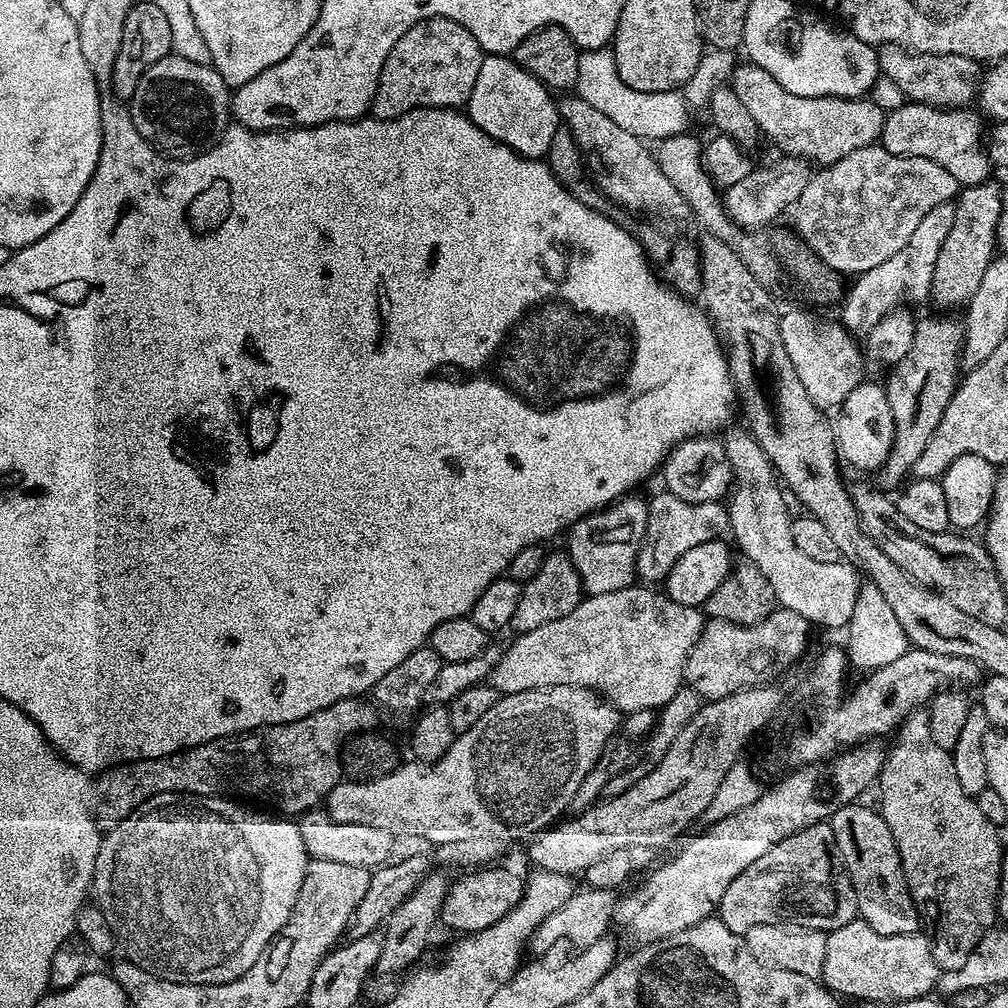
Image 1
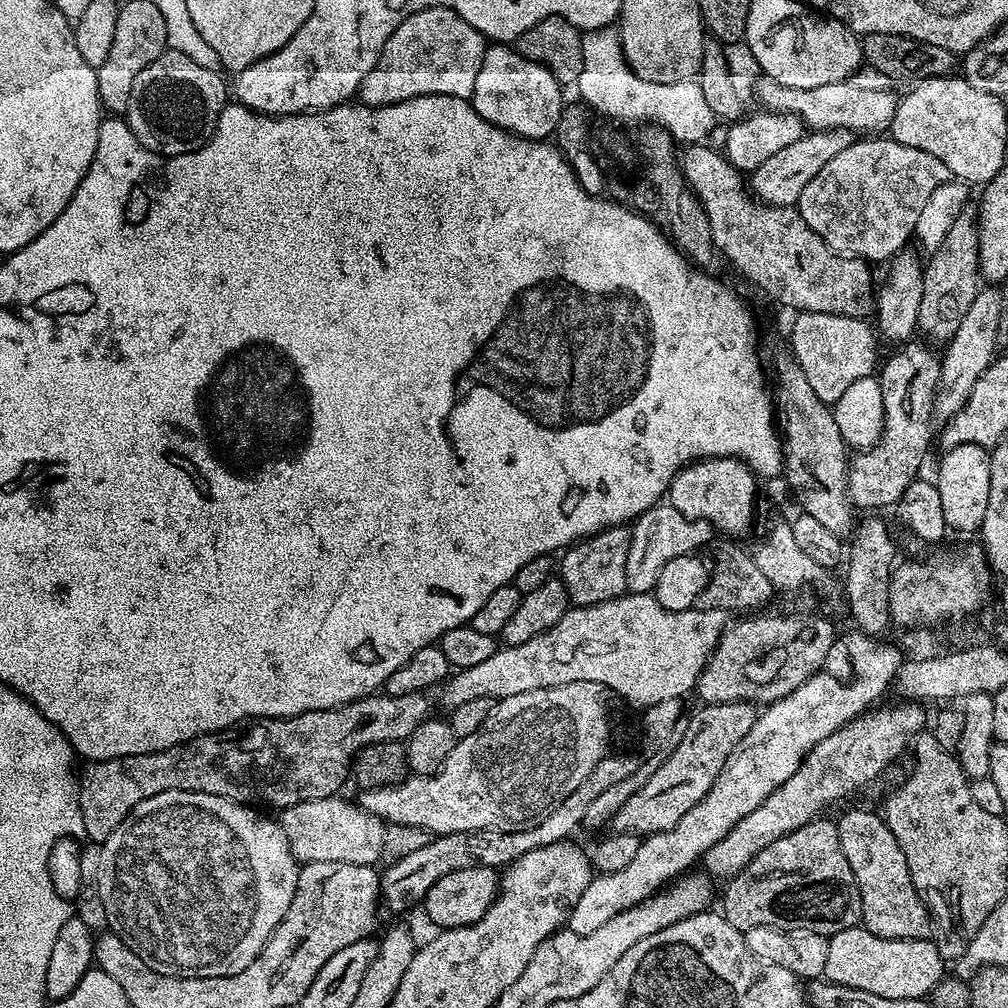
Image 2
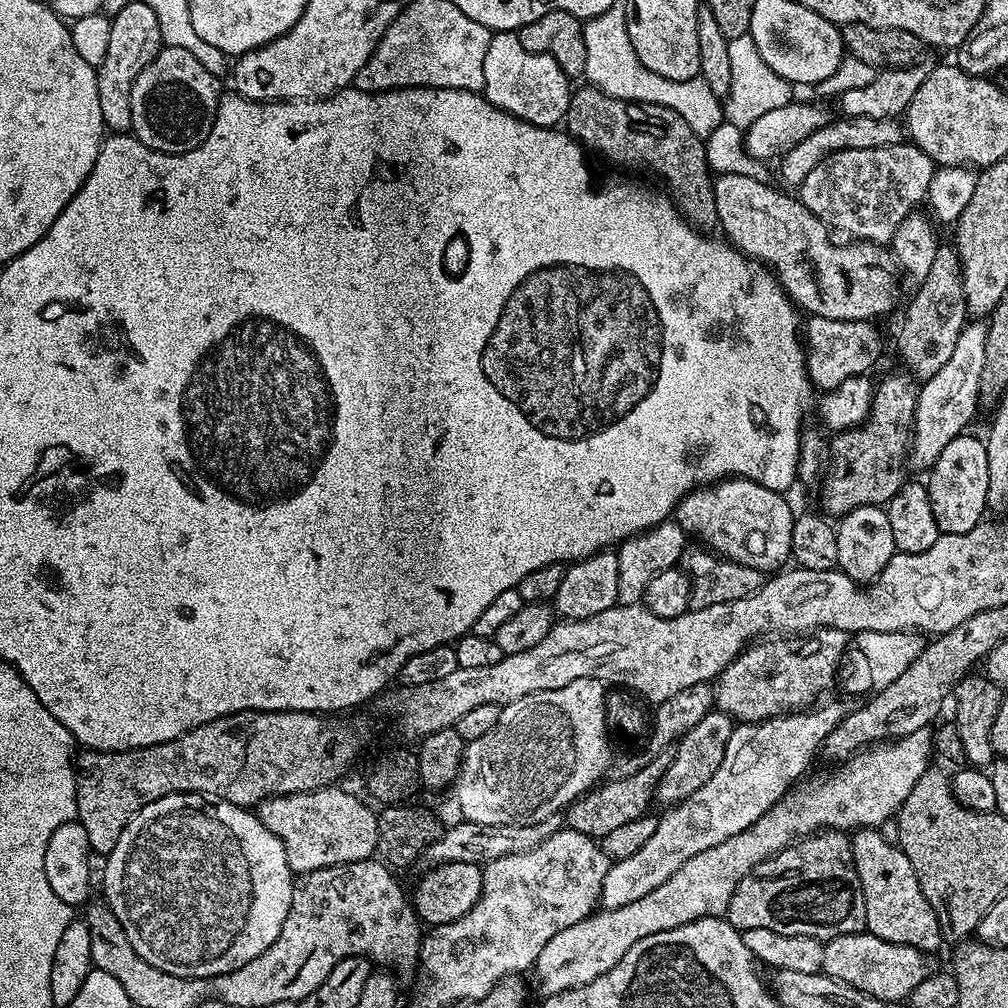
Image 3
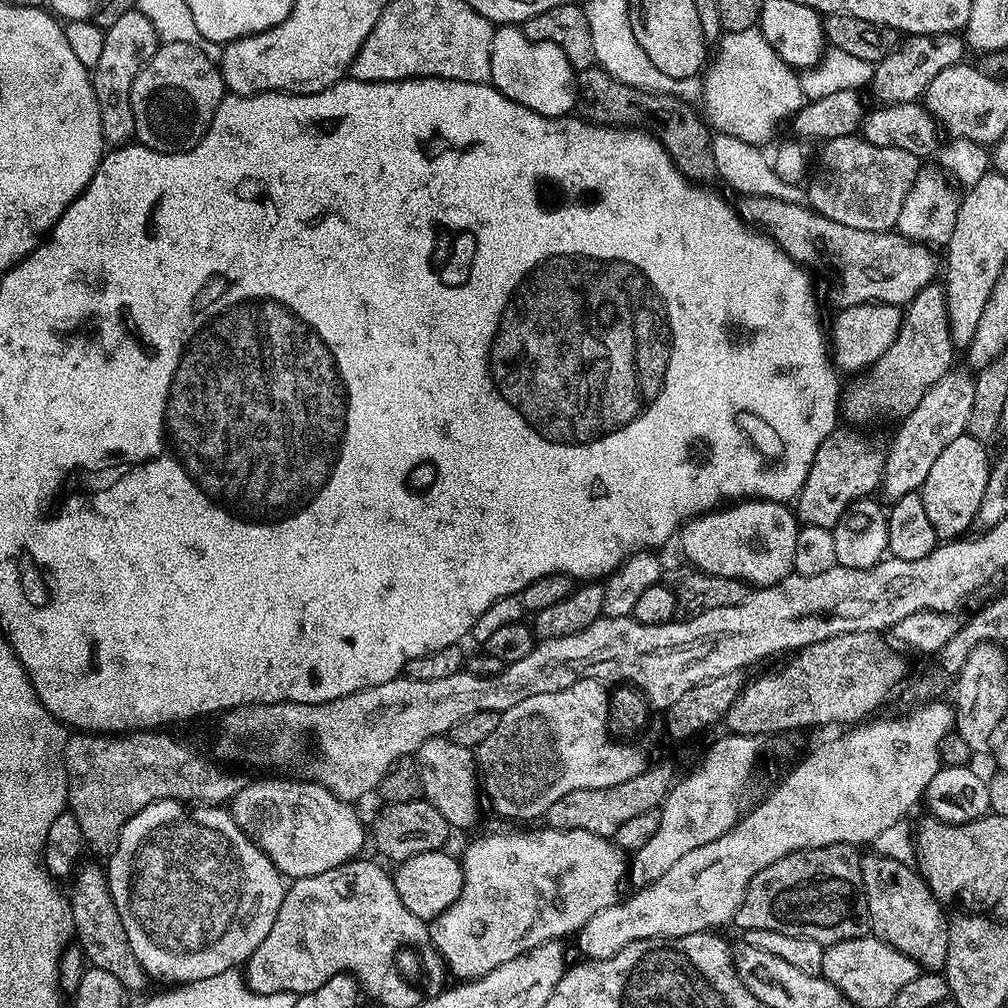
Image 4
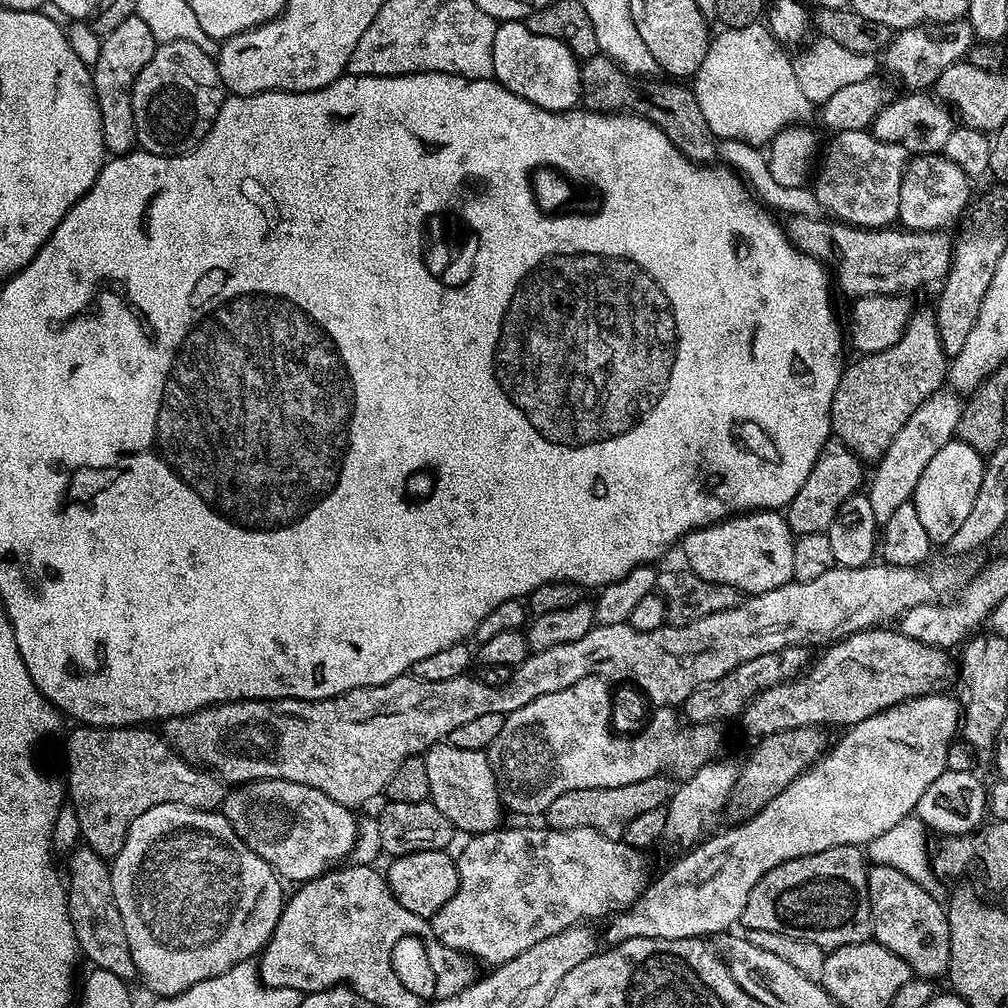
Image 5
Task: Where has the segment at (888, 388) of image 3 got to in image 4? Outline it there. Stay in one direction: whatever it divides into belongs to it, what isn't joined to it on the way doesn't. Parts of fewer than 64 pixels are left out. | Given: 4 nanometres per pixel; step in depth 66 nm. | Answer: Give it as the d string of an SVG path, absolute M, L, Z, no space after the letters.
M837 426L833 432L818 446L814 454L814 462L804 479L804 485L800 488L800 495L794 504L794 511L801 525L822 526L823 528L835 529L836 523L844 517L848 507L873 495L872 491L879 489L884 482L884 459L885 449L876 440L855 432L852 428Z

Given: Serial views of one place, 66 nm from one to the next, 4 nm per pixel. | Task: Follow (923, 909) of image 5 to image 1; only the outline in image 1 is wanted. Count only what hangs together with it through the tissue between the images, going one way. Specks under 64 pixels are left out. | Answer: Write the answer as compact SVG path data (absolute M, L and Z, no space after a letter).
M864 802L845 804L830 818L834 852L839 863L847 872L854 886L854 898L859 919L865 920L878 934L893 936L894 934L910 934L921 927L920 913L916 911L916 903L908 889L908 883L902 870L902 862L898 854L898 846L894 842L894 834L890 834L890 826L886 826L883 816L875 807L867 808Z

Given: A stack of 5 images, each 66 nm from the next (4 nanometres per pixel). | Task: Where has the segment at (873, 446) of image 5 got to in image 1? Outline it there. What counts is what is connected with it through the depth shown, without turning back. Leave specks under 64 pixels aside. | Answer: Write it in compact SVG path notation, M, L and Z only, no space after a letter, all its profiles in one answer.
M992 183L969 184L954 201L956 205L954 226L950 226L950 234L946 234L946 242L942 242L938 262L934 262L930 300L940 307L937 309L963 309L974 292L978 290L986 268L994 259L994 253L998 248L996 242L998 218L1002 214L1002 188L1001 185Z

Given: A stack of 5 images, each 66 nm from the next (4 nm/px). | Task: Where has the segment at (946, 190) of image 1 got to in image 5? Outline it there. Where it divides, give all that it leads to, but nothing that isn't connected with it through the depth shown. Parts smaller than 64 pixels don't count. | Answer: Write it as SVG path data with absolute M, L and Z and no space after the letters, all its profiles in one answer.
M850 130L837 132L823 149L820 173L814 183L814 200L825 208L829 217L858 228L887 228L899 214L899 191L902 190L904 170L910 161L910 153L900 145L879 141L871 131Z

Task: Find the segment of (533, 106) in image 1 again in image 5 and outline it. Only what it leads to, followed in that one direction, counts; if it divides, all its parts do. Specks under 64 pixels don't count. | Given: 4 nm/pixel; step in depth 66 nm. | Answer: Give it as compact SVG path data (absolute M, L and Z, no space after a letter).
M503 21L494 34L494 70L496 83L526 102L534 102L547 112L571 112L581 103L581 61L558 38L534 34L527 23Z

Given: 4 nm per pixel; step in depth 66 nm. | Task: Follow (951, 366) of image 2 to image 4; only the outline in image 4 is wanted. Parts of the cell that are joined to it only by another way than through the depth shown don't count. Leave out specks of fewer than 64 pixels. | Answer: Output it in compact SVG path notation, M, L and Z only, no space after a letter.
M959 370L948 372L941 380L934 382L930 390L926 390L916 409L899 421L900 429L896 432L892 446L887 447L884 459L882 492L888 495L889 501L919 492L938 454L942 454L942 450L946 450L954 438L967 433L970 410L974 407L974 386L975 379L971 375L967 376Z

